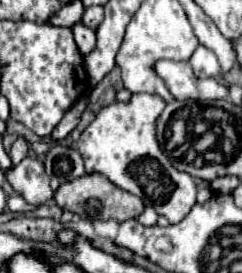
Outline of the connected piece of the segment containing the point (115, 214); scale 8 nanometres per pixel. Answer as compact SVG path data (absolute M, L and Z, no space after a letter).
M85 174L73 182L65 182L63 186L59 186L59 190L55 192L55 198L59 208L69 210L73 214L79 214L85 220L117 220L117 222L125 222L131 218L137 218L143 212L143 200L117 188L111 180L107 180L103 174Z

